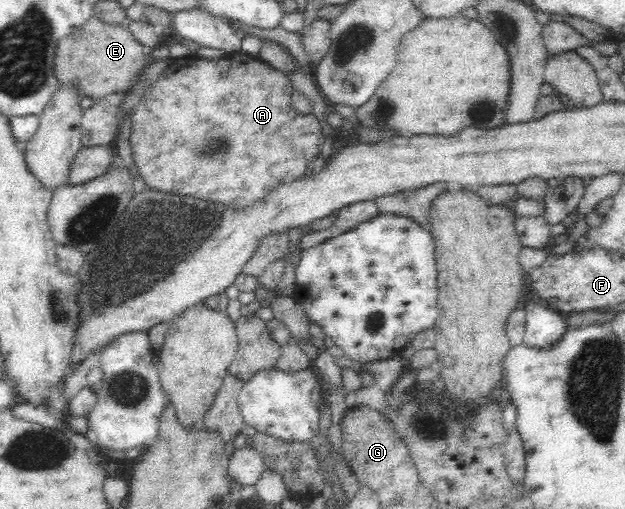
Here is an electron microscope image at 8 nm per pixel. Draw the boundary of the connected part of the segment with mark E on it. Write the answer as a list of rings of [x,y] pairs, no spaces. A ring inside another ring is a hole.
[[[94,16],[74,34],[57,42],[53,73],[61,86],[76,84],[81,97],[103,99],[112,92],[128,92],[139,80],[140,73],[151,61],[151,56],[125,25],[112,26]]]

